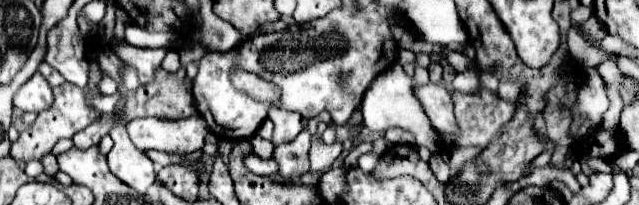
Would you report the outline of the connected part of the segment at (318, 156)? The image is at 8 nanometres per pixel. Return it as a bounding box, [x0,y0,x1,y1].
[309,135,343,173]

